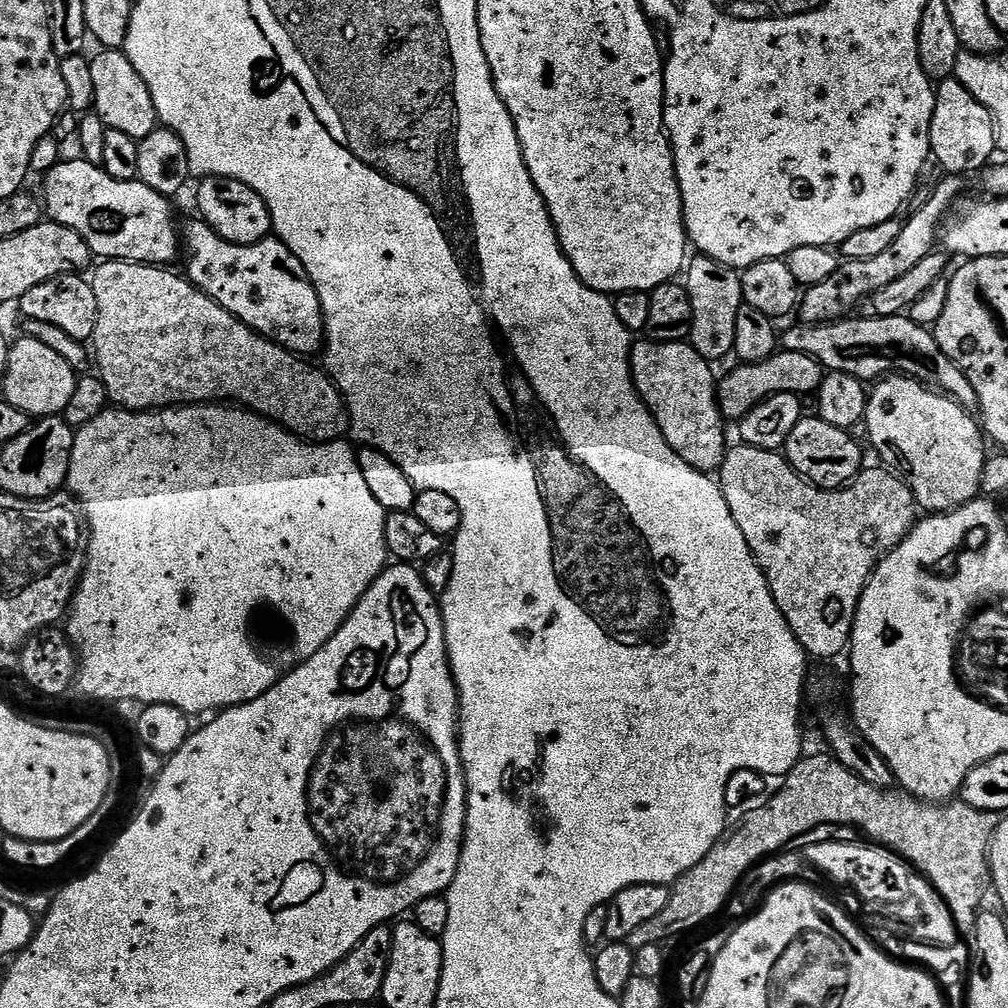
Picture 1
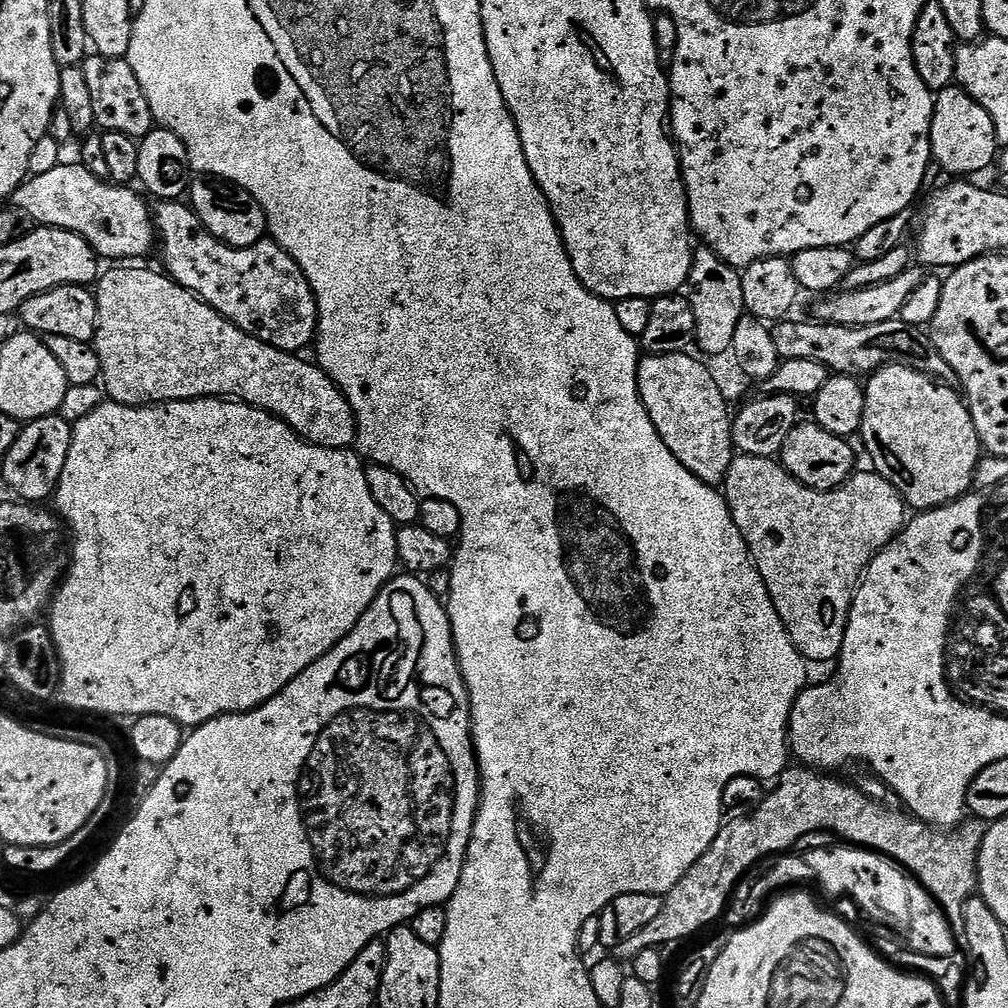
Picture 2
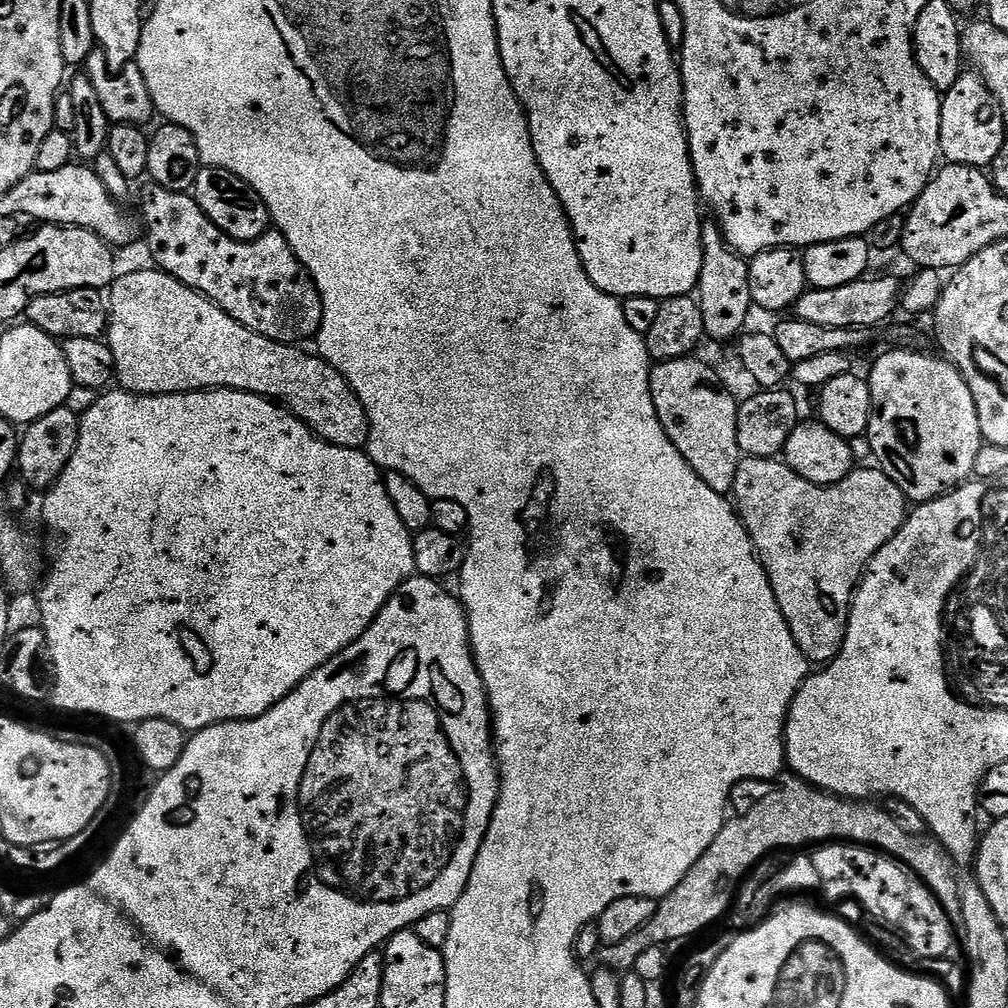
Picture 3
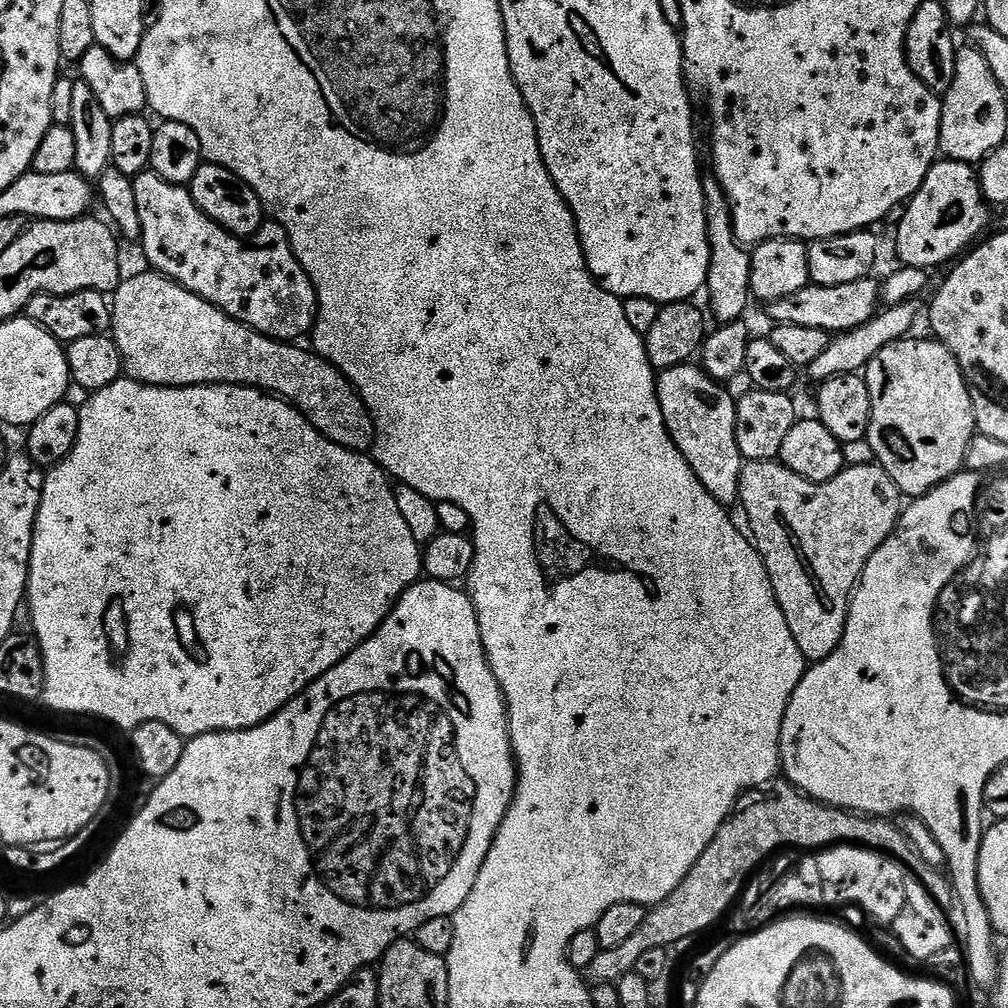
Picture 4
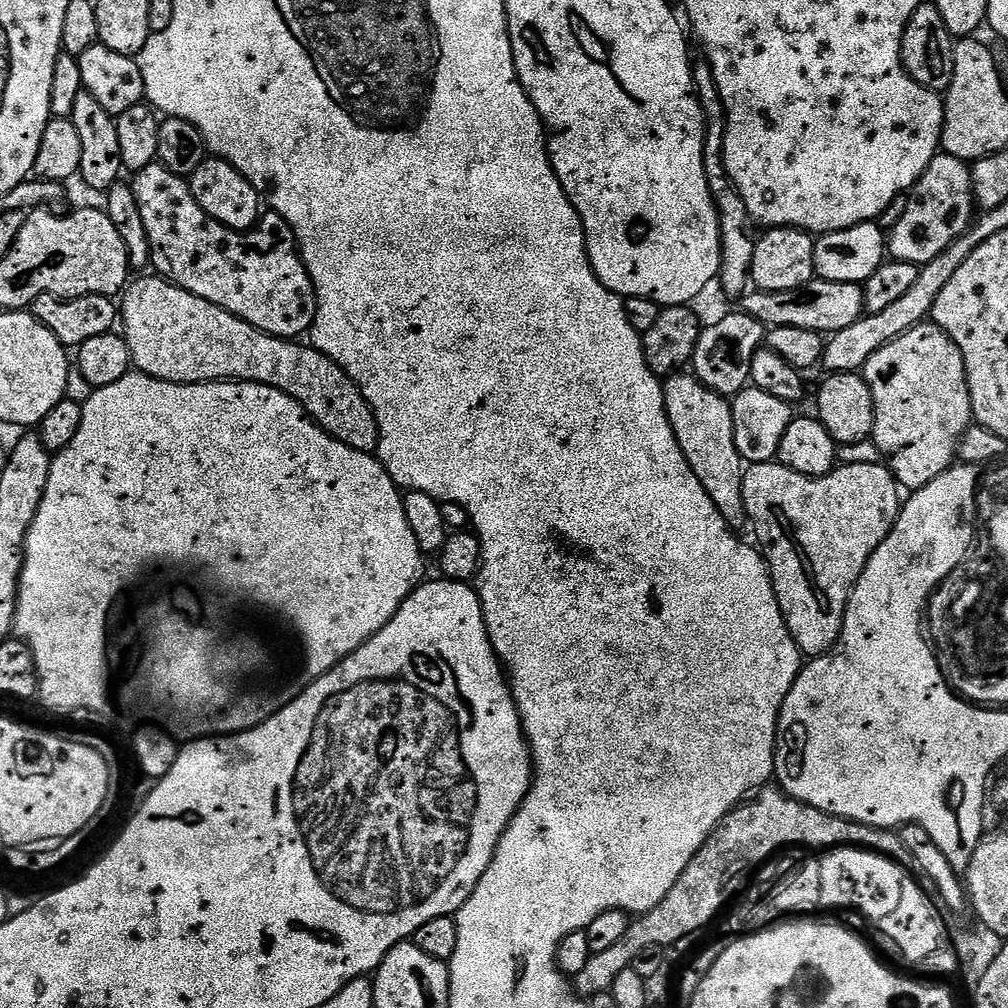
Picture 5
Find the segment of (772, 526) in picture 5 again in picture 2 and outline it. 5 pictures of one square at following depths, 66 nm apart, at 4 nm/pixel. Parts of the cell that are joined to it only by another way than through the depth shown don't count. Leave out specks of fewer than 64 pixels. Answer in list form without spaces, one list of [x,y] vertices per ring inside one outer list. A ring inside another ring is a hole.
[[[743,454],[733,455],[730,462],[730,470],[724,475],[722,485],[722,495],[728,502],[728,509],[746,542],[749,553],[756,561],[756,569],[762,574],[766,582],[766,590],[794,642],[794,646],[804,655],[805,661],[812,660],[832,660],[835,661],[842,650],[842,642],[846,638],[846,626],[848,625],[848,615],[852,609],[852,597],[856,595],[856,590],[860,586],[861,579],[868,571],[870,562],[881,552],[891,540],[903,530],[906,523],[906,505],[904,497],[879,471],[872,472],[857,471],[852,479],[846,481],[842,487],[834,489],[832,492],[819,492],[813,488],[808,488],[802,482],[795,480],[789,474],[779,459],[770,456],[745,456]]]

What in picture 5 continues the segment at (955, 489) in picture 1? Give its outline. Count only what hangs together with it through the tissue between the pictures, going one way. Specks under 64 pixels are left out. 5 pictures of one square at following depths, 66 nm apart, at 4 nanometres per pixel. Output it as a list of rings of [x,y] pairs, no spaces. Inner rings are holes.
[[[919,324],[894,342],[882,346],[882,350],[866,362],[862,375],[872,391],[876,411],[871,439],[875,441],[883,463],[891,470],[897,485],[904,490],[915,490],[934,482],[934,478],[953,467],[962,434],[973,423],[966,366],[954,341],[936,324]]]

